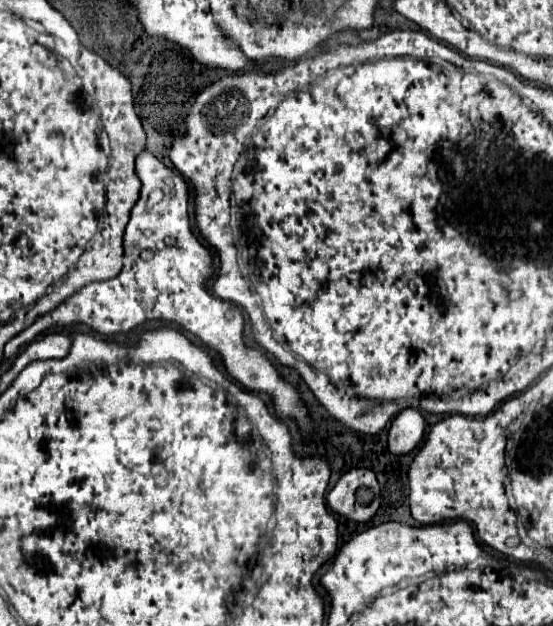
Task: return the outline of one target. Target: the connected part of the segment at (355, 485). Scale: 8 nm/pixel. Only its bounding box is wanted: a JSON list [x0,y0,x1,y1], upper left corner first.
[326,467,380,523]

